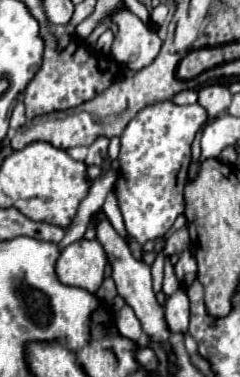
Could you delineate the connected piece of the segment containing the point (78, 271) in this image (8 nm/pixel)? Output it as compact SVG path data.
M78 240L60 252L56 274L60 282L96 292L104 280L108 256L96 240Z

